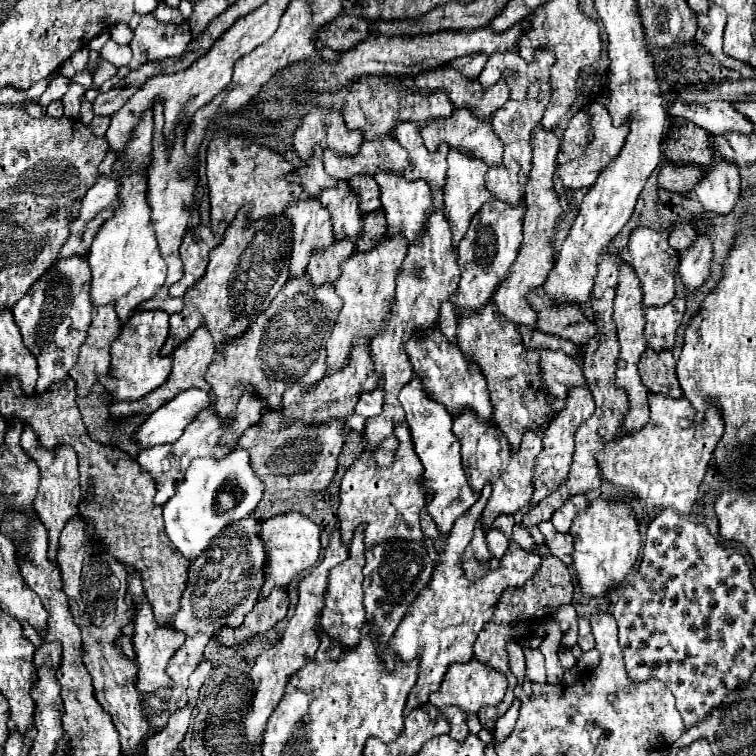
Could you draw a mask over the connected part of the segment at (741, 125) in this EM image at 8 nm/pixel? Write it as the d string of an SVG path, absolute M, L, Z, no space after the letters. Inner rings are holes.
M673 102L671 106L667 106L667 112L669 116L681 116L713 134L753 132L753 124L733 106L729 106L729 102L709 102L709 106L689 106L689 102Z

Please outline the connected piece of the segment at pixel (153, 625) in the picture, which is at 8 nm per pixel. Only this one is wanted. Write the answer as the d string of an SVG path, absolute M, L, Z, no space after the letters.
M137 572L131 574L129 578L129 588L127 588L127 596L131 598L131 604L135 606L135 620L131 622L133 626L133 650L135 650L135 662L137 662L137 678L135 678L135 686L141 694L141 702L149 696L155 694L159 688L171 688L171 678L165 672L165 666L169 662L169 658L173 656L173 652L185 642L185 634L181 634L179 630L171 628L171 622L165 624L157 624L153 610L145 598L145 590L143 590L143 582L141 576Z

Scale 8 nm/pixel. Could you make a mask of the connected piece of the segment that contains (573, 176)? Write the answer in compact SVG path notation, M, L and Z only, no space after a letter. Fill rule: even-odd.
M591 102L585 110L579 110L567 130L563 132L563 142L561 142L561 148L559 148L559 154L557 154L557 172L565 184L565 188L569 190L581 190L581 188L591 188L601 172L601 168L605 168L611 158L615 158L625 142L625 134L627 134L627 126L619 126L615 128L611 118L609 118L609 112L605 110L603 104L599 102ZM587 116L593 116L593 120L589 120ZM589 128L595 128L595 140L591 144L591 148L587 146L587 130Z

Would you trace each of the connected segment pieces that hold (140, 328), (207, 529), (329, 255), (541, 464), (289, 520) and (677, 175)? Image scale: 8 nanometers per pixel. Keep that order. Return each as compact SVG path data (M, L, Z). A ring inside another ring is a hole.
M135 312L129 322L123 324L117 342L111 346L109 378L101 376L101 384L107 390L115 390L115 400L139 400L167 380L171 372L171 354L161 356L161 348L167 340L167 330L169 316L165 312Z
M233 446L223 458L195 458L177 492L163 506L167 536L185 558L193 560L227 524L249 516L261 502L263 490L263 482L251 468L249 452L241 446Z
M348 239L333 242L326 250L313 254L307 266L307 274L313 286L321 286L325 282L335 282L341 274L341 263L355 252L355 244Z
M573 388L573 390L569 390L563 410L555 416L555 420L551 420L549 428L545 430L543 450L537 456L535 472L533 472L533 495L530 506L536 506L545 496L555 492L565 482L565 476L567 476L569 466L571 466L571 456L573 456L575 430L579 428L581 422L591 418L593 412L595 412L595 404L593 404L593 396L591 396L589 388Z
M285 512L277 514L263 522L261 538L267 548L267 566L265 566L265 586L263 596L271 592L271 588L287 588L289 582L299 574L315 566L321 552L319 542L319 526L311 522L307 516L299 512Z
M665 162L665 166L659 172L657 186L659 188L665 188L669 192L677 192L677 194L693 192L695 186L697 186L697 182L699 182L699 178L703 176L701 170L703 168L697 166L697 164L677 166L673 162Z

